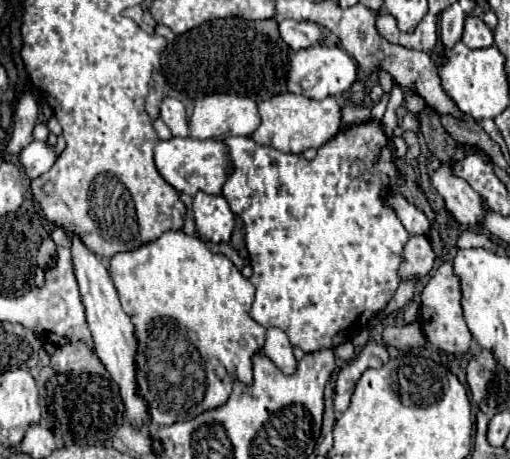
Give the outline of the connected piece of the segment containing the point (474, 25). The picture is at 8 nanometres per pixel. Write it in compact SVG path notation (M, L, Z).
M468 16L464 22L464 36L462 42L468 48L488 48L494 44L492 30L482 22L478 16Z

